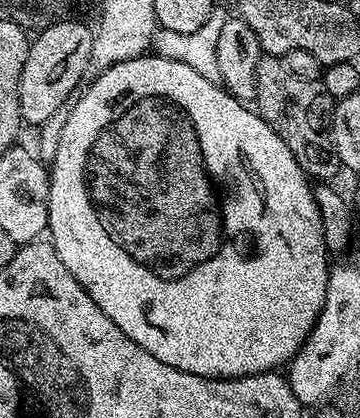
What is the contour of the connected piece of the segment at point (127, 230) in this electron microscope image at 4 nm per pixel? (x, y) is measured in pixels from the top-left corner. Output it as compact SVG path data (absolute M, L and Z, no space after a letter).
M157 56L124 60L120 64L112 64L112 68L97 75L91 82L94 83L90 87L87 85L82 90L80 100L76 100L76 108L72 108L72 112L68 116L68 124L64 124L64 132L60 135L60 148L56 148L56 156L48 170L50 175L48 238L53 245L56 256L60 256L60 260L64 260L64 268L68 268L68 272L72 272L72 276L76 276L76 280L82 285L84 292L88 292L88 296L92 296L92 300L96 300L100 312L104 312L104 316L108 316L108 320L112 320L112 324L116 324L116 328L120 328L120 332L124 332L124 336L136 340L136 344L140 344L140 348L144 348L144 352L152 352L152 356L156 356L156 360L176 368L180 372L188 372L192 376L200 376L201 378L243 378L253 374L269 374L285 367L306 342L307 336L312 332L312 328L324 308L324 296L328 288L328 276L331 267L331 263L326 262L328 251L326 242L322 239L322 221L320 220L318 205L314 199L314 186L311 179L300 168L296 156L292 156L288 144L284 144L284 140L280 140L280 136L276 136L276 132L272 132L272 128L260 117L257 109L241 102L239 98L233 98L226 90L222 89L219 83L204 80L204 76L200 76L200 72L194 71L193 68L188 68L188 64L176 64L176 60L164 60Z

